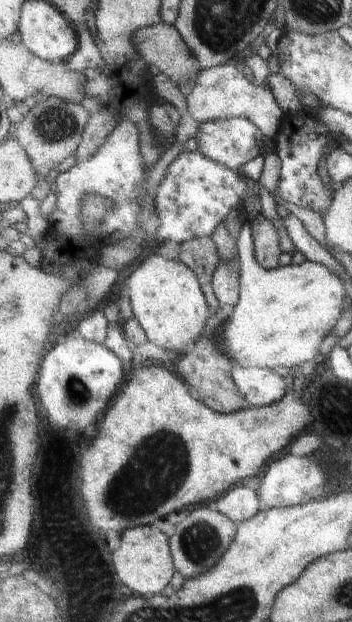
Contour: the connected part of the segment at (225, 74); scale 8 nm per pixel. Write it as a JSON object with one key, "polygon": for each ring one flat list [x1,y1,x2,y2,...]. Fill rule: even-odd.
{"polygon":[[235,61,202,71,195,84,186,91,190,112,200,124,214,120,246,117,256,122,270,139,275,141,280,134,285,113,278,106,271,88,266,85,258,86,238,68]]}

